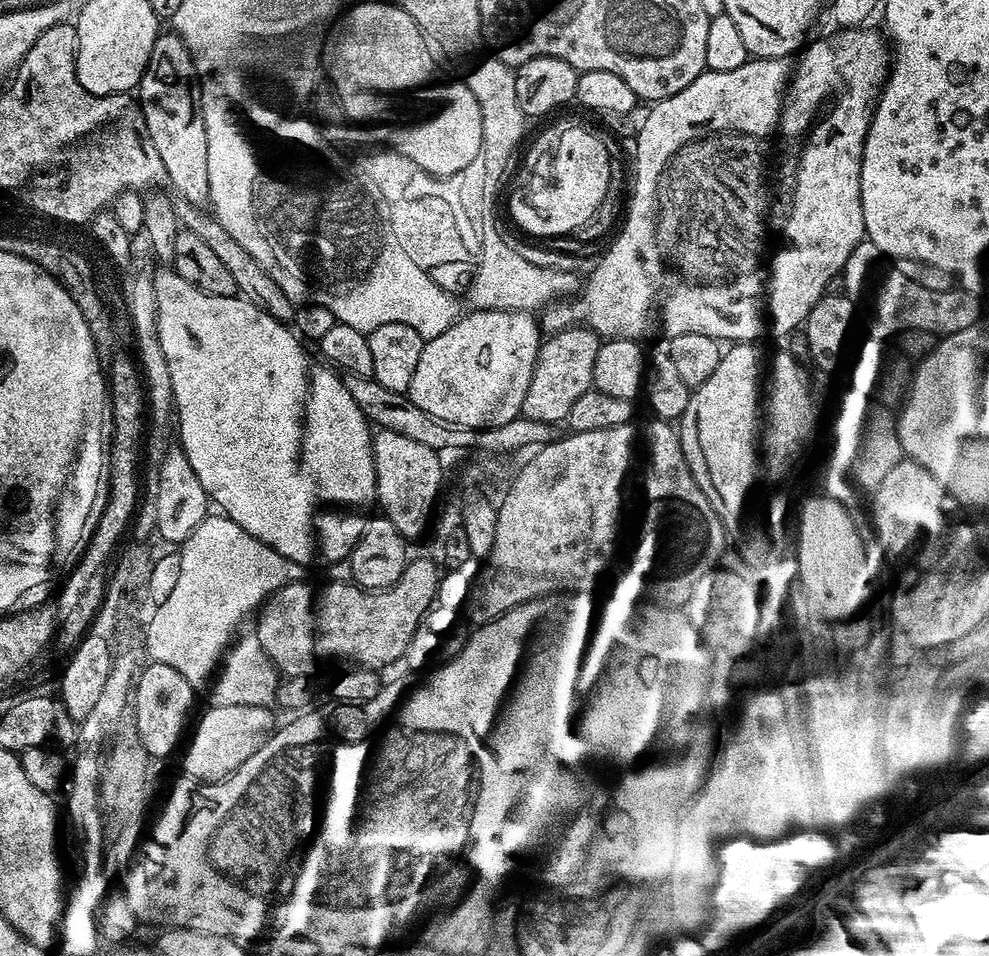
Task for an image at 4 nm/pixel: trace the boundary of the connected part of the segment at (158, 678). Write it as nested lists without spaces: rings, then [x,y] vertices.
[[[148,662],[141,667],[134,685],[134,708],[136,704],[134,731],[136,737],[140,739],[141,746],[148,751],[149,757],[156,758],[156,756],[166,755],[175,748],[176,743],[180,740],[180,735],[185,735],[184,723],[187,722],[188,715],[192,712],[192,696],[194,697],[194,689],[190,686],[190,682],[186,682],[186,678],[182,678],[182,674],[178,674],[178,670],[174,670],[174,666]]]

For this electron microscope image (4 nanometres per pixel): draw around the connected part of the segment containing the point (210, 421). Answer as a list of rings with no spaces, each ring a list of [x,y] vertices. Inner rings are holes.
[[[160,266],[154,272],[154,298],[158,298],[158,338],[162,338],[162,354],[166,354],[166,366],[170,366],[174,420],[177,425],[180,423],[178,444],[183,448],[186,458],[190,458],[190,466],[194,474],[198,474],[198,482],[202,482],[209,501],[215,507],[217,504],[220,507],[217,509],[223,515],[238,522],[242,530],[294,562],[308,566],[311,560],[316,559],[323,562],[347,560],[362,534],[365,517],[356,512],[335,512],[328,507],[331,504],[337,504],[340,508],[360,508],[368,503],[371,505],[376,498],[376,471],[372,453],[373,429],[362,410],[358,410],[358,402],[350,398],[350,390],[346,390],[343,379],[339,375],[336,377],[332,373],[335,371],[327,363],[319,359],[312,360],[311,354],[303,348],[305,345],[301,337],[285,321],[274,319],[266,310],[254,306],[239,294],[215,296],[186,282],[186,278],[179,276],[171,267]]]

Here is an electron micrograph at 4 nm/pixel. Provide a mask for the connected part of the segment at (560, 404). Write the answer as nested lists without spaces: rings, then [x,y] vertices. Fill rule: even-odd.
[[[583,326],[563,328],[561,332],[551,333],[541,343],[534,374],[520,407],[521,413],[531,420],[542,420],[551,424],[557,422],[556,420],[567,421],[570,406],[574,406],[575,399],[592,387],[594,358],[598,356],[601,343],[599,332]]]

